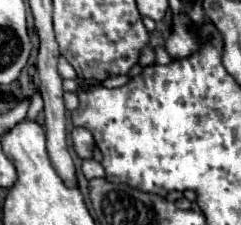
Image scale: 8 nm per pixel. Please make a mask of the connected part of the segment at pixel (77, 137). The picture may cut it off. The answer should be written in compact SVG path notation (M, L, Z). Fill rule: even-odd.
M76 127L72 131L72 143L74 143L74 151L82 157L82 159L90 159L92 153L94 153L94 137L88 129L82 129L82 127Z

